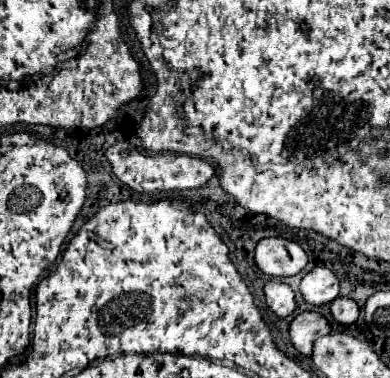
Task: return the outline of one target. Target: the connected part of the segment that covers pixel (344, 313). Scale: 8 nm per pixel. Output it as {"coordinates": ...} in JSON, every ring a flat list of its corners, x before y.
{"coordinates":[[336,298,330,310,332,310,334,320,342,326,352,326,360,314,360,306,352,298]]}

